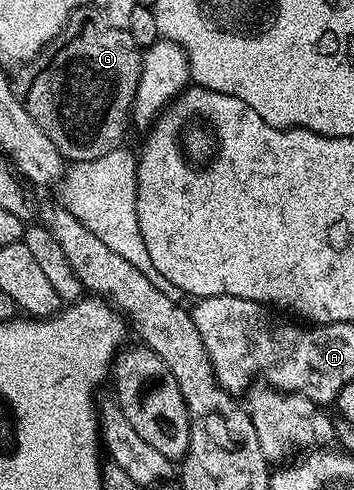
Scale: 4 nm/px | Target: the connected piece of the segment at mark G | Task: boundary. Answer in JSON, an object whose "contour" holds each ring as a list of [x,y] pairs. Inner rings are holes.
{"contour":[[[97,22],[86,28],[75,40],[70,40],[54,56],[54,61],[35,78],[24,95],[28,114],[44,130],[48,138],[60,150],[67,161],[95,160],[119,147],[126,136],[126,127],[132,124],[136,88],[142,73],[143,49],[132,42],[132,34],[124,28],[112,28],[105,22]]]}

